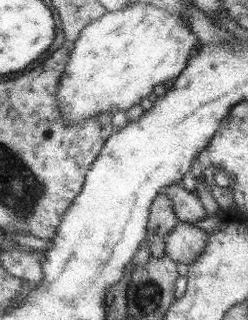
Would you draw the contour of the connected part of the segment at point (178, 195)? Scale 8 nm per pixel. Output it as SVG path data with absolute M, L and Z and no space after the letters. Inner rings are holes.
M170 185L161 189L159 195L169 195L173 199L175 211L177 211L177 215L179 215L179 219L182 222L201 222L201 220L205 220L208 217L207 210L199 200L196 191L189 191L181 186Z

